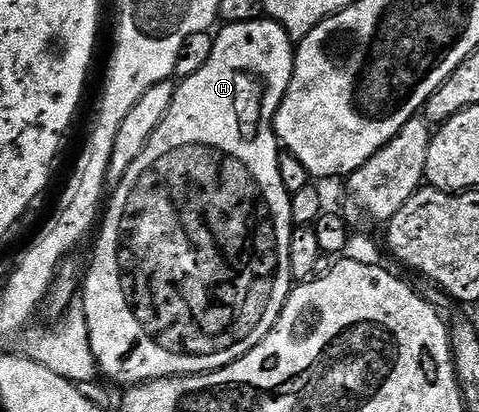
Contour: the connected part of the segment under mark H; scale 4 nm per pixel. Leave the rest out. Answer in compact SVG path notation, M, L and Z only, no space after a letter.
M270 19L223 25L220 30L215 38L213 55L209 55L209 63L205 63L205 67L201 67L197 75L184 77L178 82L169 115L165 115L161 127L153 131L145 151L141 151L137 159L133 159L133 167L125 171L125 179L121 179L121 183L110 190L109 200L94 238L95 258L92 259L91 266L85 269L85 276L81 281L81 304L98 372L102 376L104 373L109 380L116 381L122 387L142 385L144 381L156 381L159 377L212 373L215 369L233 363L253 347L257 347L261 339L265 339L265 335L277 323L283 304L293 288L289 267L289 239L293 228L291 194L285 183L281 183L281 146L275 135L274 123L275 112L287 94L295 70L296 46L282 25Z

